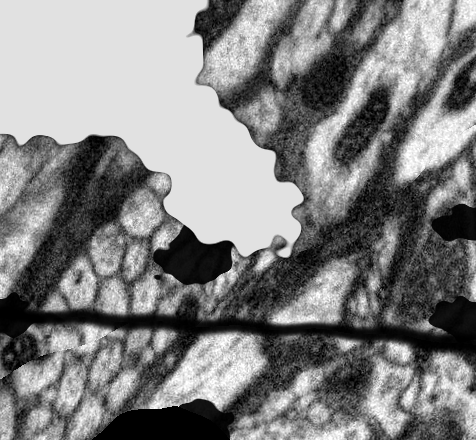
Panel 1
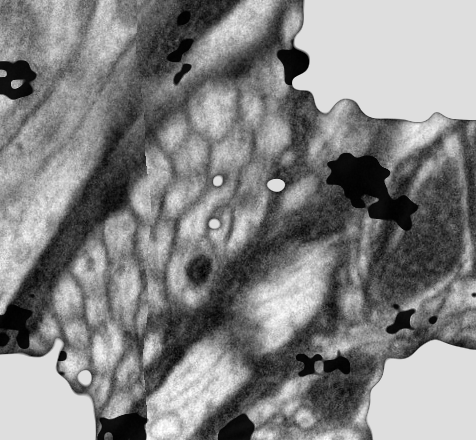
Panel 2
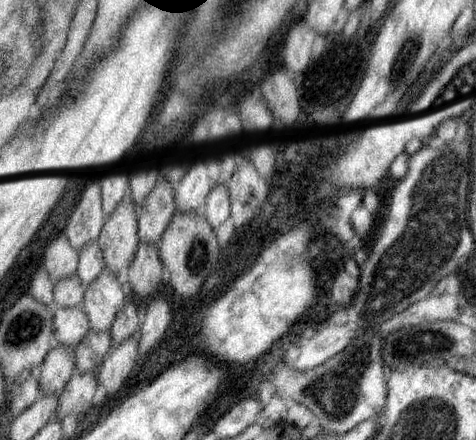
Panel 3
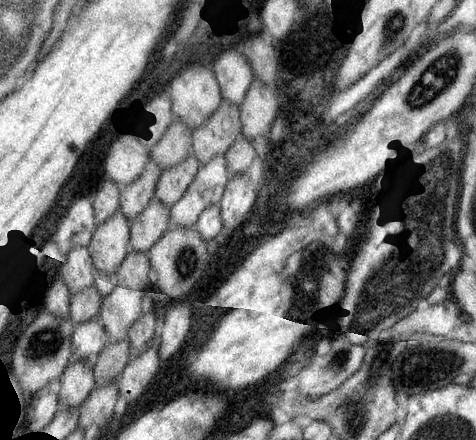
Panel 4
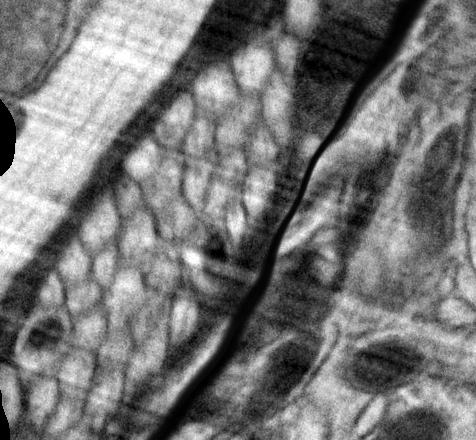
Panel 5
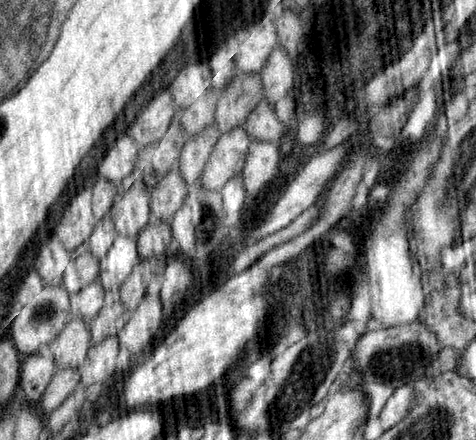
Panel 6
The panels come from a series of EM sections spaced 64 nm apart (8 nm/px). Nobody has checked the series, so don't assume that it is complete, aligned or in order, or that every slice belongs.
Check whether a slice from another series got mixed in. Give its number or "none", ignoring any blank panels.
none

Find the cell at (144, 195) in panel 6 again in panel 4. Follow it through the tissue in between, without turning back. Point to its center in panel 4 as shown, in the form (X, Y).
(110, 245)

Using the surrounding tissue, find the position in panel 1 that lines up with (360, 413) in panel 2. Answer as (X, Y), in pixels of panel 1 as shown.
(373, 405)

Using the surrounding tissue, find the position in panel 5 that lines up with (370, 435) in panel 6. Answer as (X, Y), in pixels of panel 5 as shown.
(349, 439)

